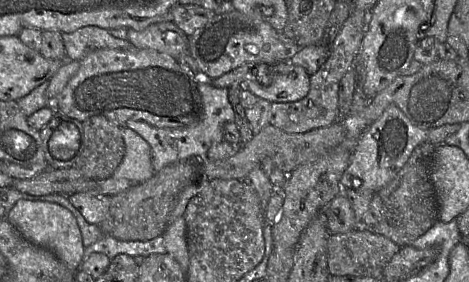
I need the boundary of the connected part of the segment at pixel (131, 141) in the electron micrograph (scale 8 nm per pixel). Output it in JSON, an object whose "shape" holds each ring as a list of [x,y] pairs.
{"shape":[[[123,126],[122,134],[125,142],[125,155],[112,178],[127,179],[133,184],[140,184],[151,179],[155,170],[152,165],[150,145],[126,126]]]}

